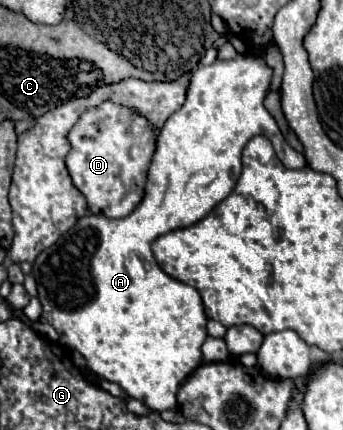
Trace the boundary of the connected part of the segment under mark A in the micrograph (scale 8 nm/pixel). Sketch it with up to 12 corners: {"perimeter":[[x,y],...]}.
{"perimeter":[[249,54],[191,76],[139,206],[87,214],[33,262],[43,318],[163,412],[201,364],[199,292],[151,254],[269,136],[303,154]]}

